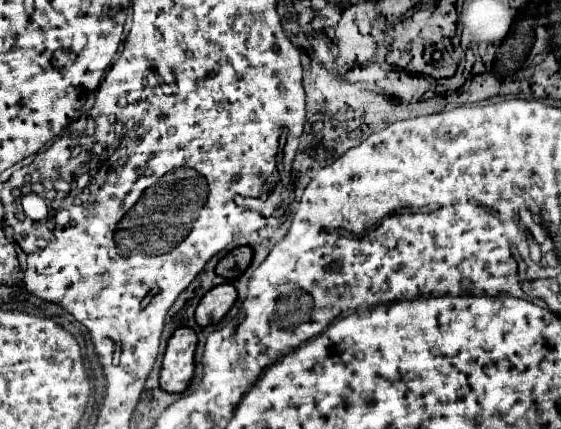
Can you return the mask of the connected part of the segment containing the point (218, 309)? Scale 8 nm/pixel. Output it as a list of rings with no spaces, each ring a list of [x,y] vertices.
[[[230,283],[216,285],[202,297],[200,305],[196,307],[196,323],[200,327],[216,325],[232,309],[234,301],[236,301],[236,289]]]

